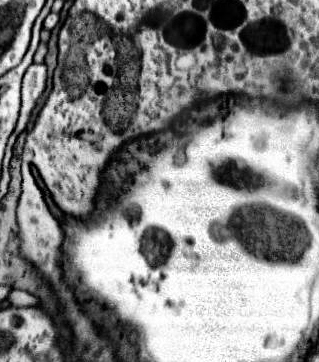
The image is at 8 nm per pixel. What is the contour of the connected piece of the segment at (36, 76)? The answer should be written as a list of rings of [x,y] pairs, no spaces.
[[[32,64],[22,80],[22,110],[34,110],[36,94],[46,88],[46,64]]]

